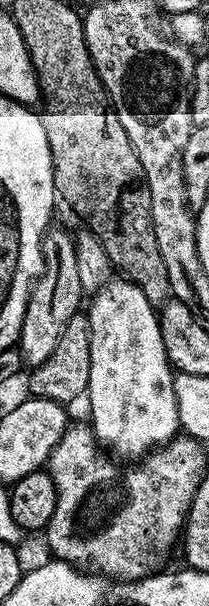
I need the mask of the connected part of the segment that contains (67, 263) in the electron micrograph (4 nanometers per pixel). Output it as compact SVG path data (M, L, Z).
M50 227L41 240L41 272L29 290L27 310L23 314L21 334L17 337L16 347L21 359L30 369L38 368L59 343L63 326L71 322L73 315L82 307L83 293L79 286L79 269L75 263L74 237L68 236L61 228Z

